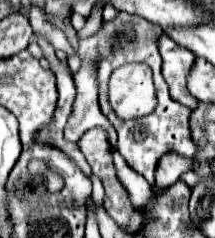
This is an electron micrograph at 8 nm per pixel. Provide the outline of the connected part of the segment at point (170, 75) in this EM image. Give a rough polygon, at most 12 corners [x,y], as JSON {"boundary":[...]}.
{"boundary":[[160,36],[162,74],[170,96],[196,110],[198,100],[186,88],[196,56]]}

